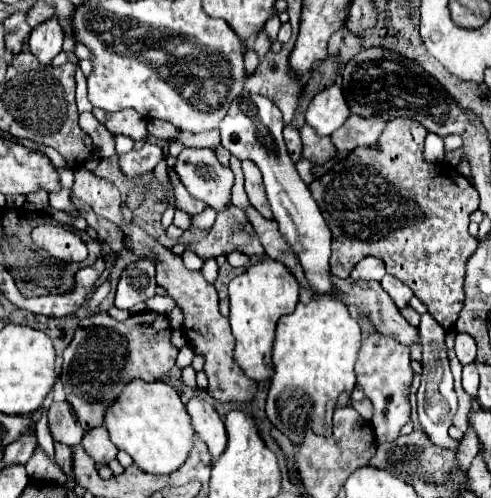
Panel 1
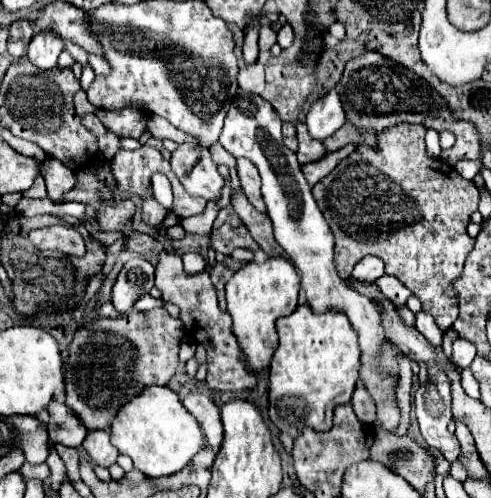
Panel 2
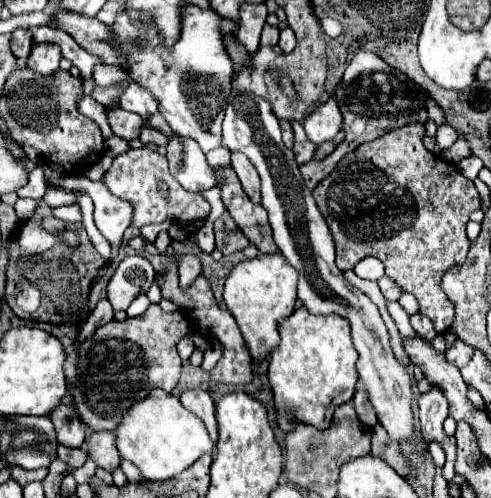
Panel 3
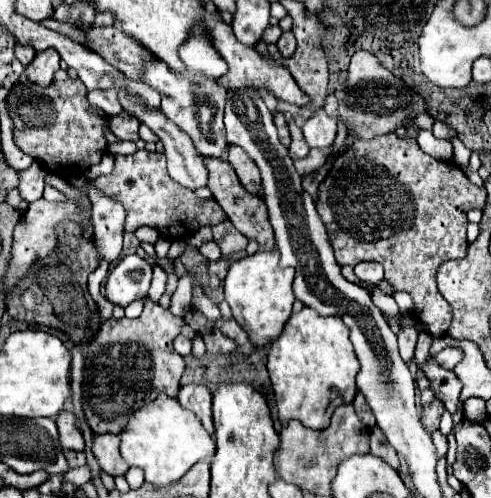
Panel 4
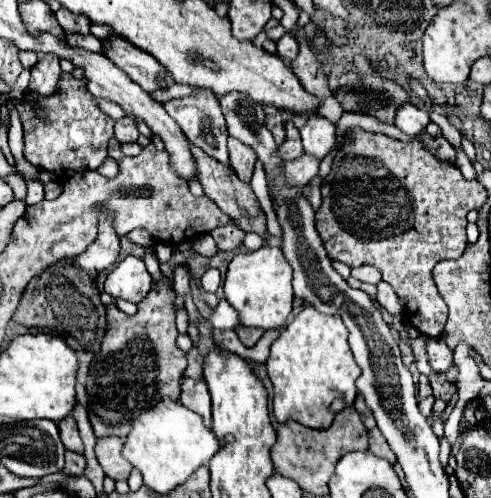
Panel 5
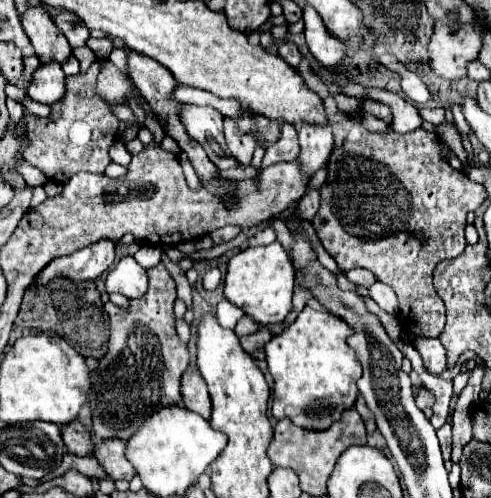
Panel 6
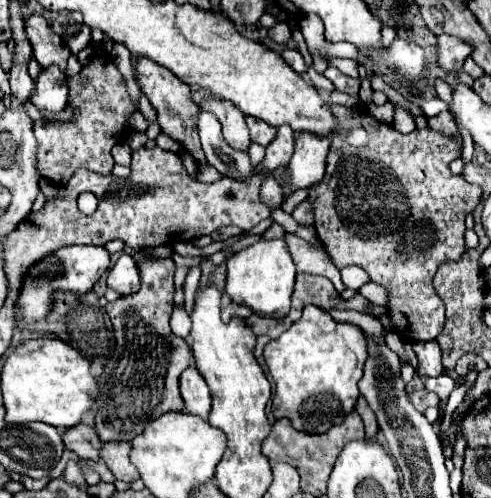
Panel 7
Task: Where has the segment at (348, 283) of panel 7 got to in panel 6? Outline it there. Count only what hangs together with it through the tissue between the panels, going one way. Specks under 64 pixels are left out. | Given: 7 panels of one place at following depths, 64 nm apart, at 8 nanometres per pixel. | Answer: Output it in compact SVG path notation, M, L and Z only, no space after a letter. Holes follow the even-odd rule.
M352 268L352 270L348 270L346 278L350 282L354 282L356 286L362 286L362 288L368 288L370 284L376 282L376 276L370 270L364 270L364 268Z

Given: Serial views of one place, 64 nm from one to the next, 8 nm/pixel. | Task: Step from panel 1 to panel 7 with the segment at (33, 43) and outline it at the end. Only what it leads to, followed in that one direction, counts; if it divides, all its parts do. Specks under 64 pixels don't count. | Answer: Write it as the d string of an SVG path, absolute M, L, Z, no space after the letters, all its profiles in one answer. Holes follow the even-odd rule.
M56 66L44 68L36 80L36 88L34 88L30 102L38 110L46 110L46 112L54 112L54 114L62 112L68 104L68 78L66 78L66 74L62 74L60 68L56 68Z

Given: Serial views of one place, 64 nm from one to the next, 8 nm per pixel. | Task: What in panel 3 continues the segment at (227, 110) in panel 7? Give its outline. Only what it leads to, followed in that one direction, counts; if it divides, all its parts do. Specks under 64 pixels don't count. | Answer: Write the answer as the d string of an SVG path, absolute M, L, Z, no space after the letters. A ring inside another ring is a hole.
M232 152L232 168L238 174L238 180L242 182L242 188L248 198L252 202L260 202L260 176L254 164L242 152Z

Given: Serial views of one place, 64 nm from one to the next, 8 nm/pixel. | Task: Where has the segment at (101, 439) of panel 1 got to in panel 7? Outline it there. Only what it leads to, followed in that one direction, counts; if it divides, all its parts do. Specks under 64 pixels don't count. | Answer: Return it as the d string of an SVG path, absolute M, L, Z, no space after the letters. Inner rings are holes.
M108 442L102 446L100 456L116 476L116 480L134 482L140 478L138 468L130 462L130 446L128 442Z

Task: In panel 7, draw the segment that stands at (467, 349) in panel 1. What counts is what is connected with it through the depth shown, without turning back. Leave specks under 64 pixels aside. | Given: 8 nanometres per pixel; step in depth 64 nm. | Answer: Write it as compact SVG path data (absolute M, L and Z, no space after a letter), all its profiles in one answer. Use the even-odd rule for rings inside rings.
M432 340L432 342L414 342L412 344L416 356L418 356L418 368L416 374L418 376L440 376L444 372L442 362L440 362L440 346Z

